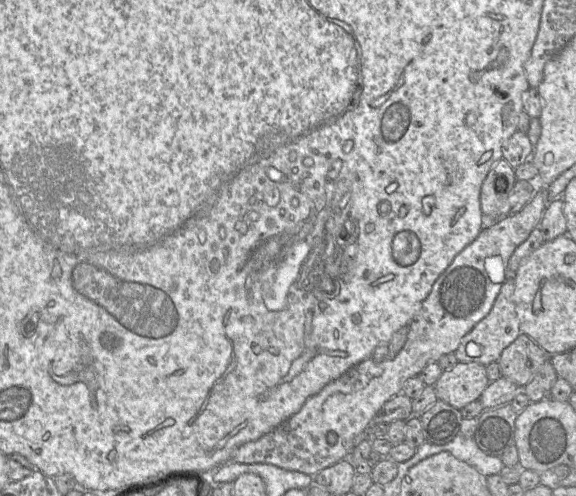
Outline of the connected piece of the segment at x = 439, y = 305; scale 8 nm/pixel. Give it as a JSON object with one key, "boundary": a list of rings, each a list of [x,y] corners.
{"boundary":[[[541,186],[530,202],[520,211],[496,221],[486,221],[476,239],[468,244],[434,282],[431,292],[423,301],[417,315],[408,326],[406,342],[399,353],[391,359],[377,362],[368,358],[349,369],[339,378],[324,386],[317,394],[306,400],[302,408],[285,422],[259,439],[238,447],[228,462],[254,464],[267,463],[280,468],[315,475],[319,471],[347,459],[354,449],[354,440],[368,426],[382,406],[392,397],[401,393],[406,380],[419,375],[423,369],[446,354],[454,353],[462,338],[493,307],[503,283],[513,275],[508,262],[515,249],[523,243],[536,228],[549,203],[547,188]]]}

